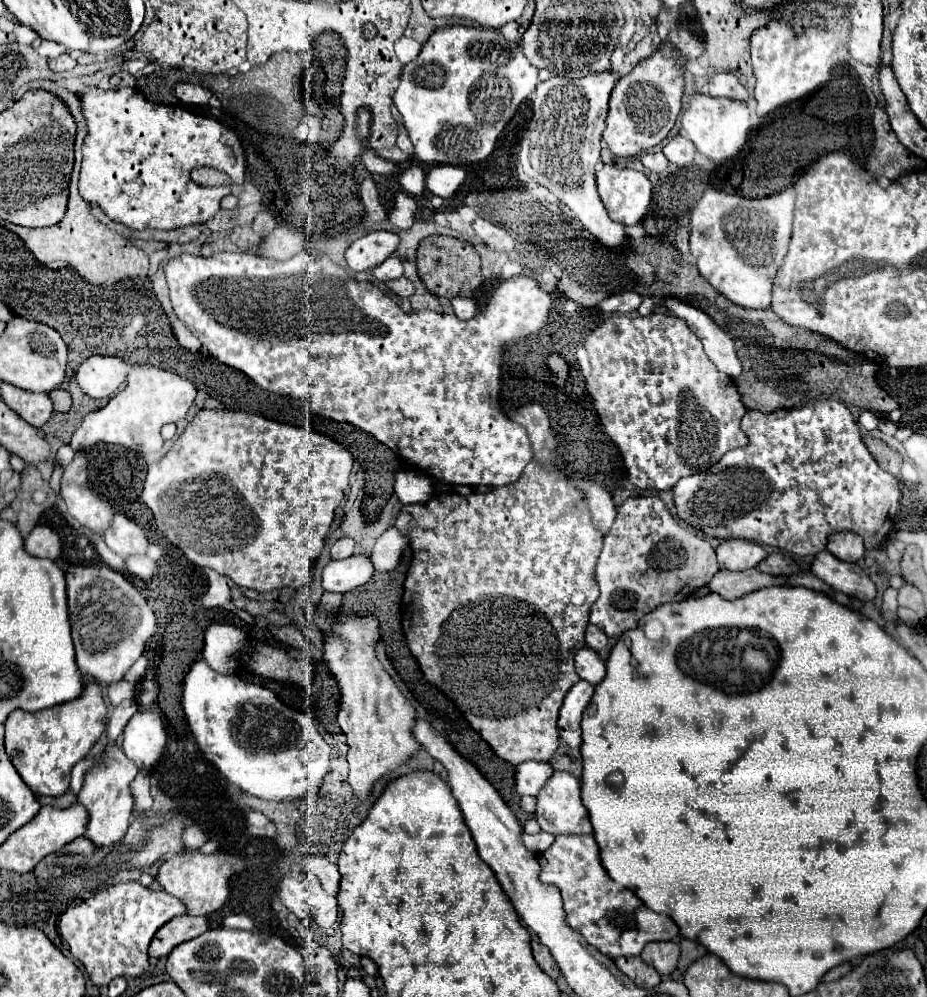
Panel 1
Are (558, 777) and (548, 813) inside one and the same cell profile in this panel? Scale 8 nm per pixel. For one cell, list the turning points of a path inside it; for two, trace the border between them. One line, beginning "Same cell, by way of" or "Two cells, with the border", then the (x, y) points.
Same cell, by way of (552, 807)

